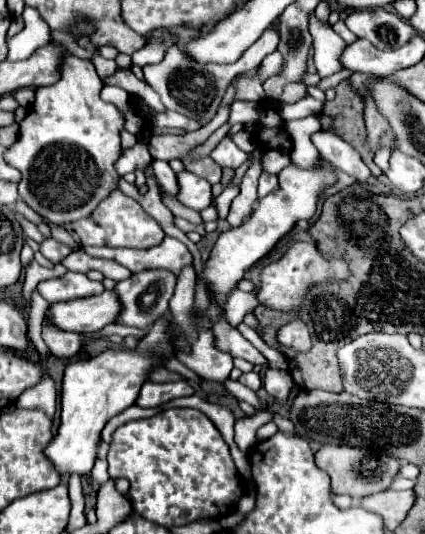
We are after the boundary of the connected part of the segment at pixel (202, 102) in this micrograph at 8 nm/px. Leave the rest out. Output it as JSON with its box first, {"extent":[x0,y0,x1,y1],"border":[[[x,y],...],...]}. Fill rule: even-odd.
{"extent":[143,20,279,124],"border":[[[279,20],[273,22],[273,26],[269,26],[263,36],[243,52],[243,56],[233,62],[233,64],[215,64],[215,66],[199,66],[197,62],[187,62],[187,58],[183,58],[183,50],[181,46],[173,46],[165,60],[159,62],[159,64],[149,64],[149,66],[143,66],[143,72],[145,72],[145,82],[161,96],[161,102],[167,110],[175,110],[175,112],[181,112],[189,118],[203,118],[203,124],[209,124],[215,114],[217,114],[217,108],[225,96],[225,90],[229,86],[229,82],[241,74],[241,72],[249,72],[253,68],[257,68],[261,64],[261,60],[271,54],[277,44],[279,44],[279,32],[277,32],[277,24]]]}

